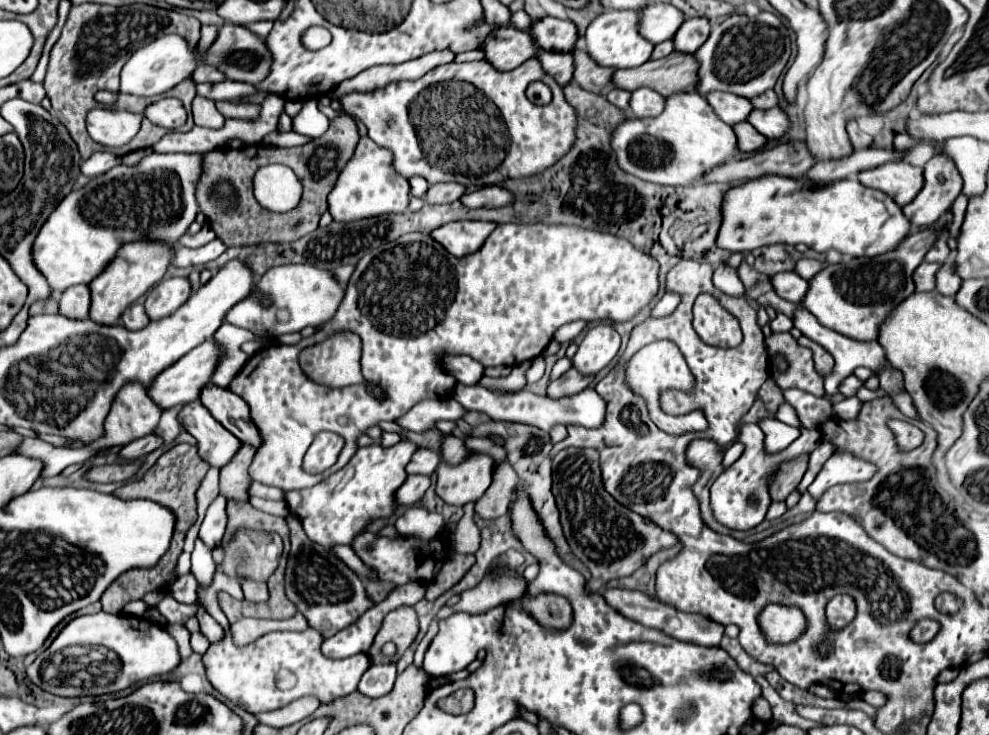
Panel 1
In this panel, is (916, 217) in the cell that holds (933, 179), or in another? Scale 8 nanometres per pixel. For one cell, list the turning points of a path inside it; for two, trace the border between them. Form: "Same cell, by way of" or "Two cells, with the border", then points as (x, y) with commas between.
Same cell, by way of (937, 196)

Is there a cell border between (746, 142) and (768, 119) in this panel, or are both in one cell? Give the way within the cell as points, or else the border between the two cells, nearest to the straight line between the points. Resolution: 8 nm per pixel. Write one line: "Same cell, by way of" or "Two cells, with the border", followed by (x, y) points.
Two cells, with the border (746, 121), (748, 121), (748, 124), (751, 124), (760, 134), (762, 134), (763, 137), (769, 139), (770, 143)

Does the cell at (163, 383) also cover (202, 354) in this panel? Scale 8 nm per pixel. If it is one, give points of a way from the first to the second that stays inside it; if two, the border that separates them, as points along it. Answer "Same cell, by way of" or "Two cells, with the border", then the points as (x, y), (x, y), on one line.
Same cell, by way of (176, 384)

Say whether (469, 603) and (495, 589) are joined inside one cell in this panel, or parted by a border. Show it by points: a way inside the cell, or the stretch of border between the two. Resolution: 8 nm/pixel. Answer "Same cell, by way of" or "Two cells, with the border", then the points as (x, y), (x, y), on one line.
Same cell, by way of (484, 600)

